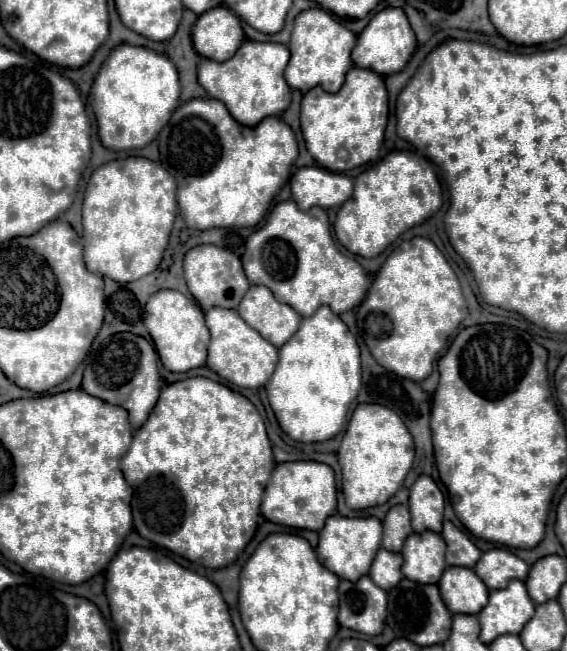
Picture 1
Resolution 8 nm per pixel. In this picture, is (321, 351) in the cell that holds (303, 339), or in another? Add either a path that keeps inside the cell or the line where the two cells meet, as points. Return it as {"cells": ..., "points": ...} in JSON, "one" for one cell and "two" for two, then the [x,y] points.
{"cells":"one","points":[[311,346]]}

